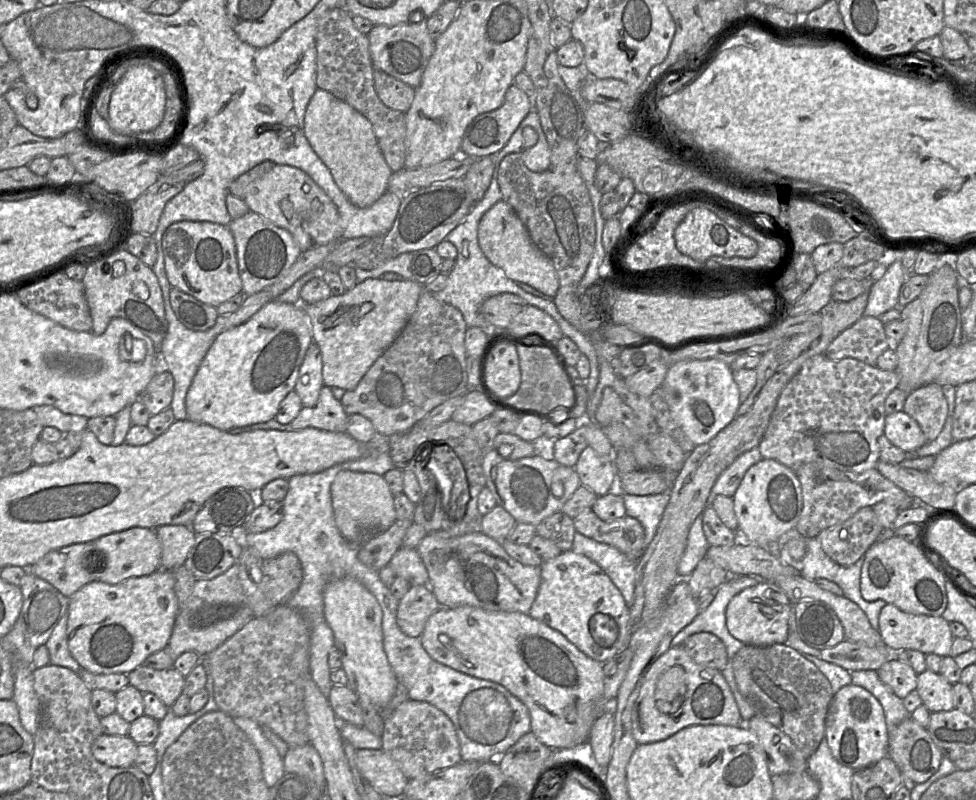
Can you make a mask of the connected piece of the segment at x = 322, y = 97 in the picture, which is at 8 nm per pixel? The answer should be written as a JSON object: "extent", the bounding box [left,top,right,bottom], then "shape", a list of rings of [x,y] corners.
{"extent":[304,88,393,208],"shape":[[[317,88],[306,108],[304,135],[355,206],[367,208],[387,192],[393,171],[381,152],[371,122],[351,105]]]}

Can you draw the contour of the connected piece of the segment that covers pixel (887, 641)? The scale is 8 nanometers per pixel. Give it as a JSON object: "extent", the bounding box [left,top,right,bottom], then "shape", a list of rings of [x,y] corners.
{"extent":[879,603,953,655],"shape":[[[887,603],[880,611],[879,629],[883,644],[893,653],[912,649],[924,654],[949,655],[953,642],[949,622],[942,616],[929,616],[905,612],[893,604]]]}

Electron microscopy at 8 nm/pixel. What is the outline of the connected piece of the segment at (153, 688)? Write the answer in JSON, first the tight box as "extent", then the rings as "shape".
{"extent":[127,666,185,708],"shape":[[[139,666],[127,675],[129,685],[142,693],[153,693],[168,708],[171,708],[183,693],[185,677],[173,667],[154,670]]]}

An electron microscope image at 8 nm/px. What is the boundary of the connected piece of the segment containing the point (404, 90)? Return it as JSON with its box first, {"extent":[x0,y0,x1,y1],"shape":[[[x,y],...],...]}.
{"extent":[373,69,415,113],"shape":[[[374,69],[373,76],[376,93],[383,104],[406,113],[413,102],[415,88],[378,69]]]}

